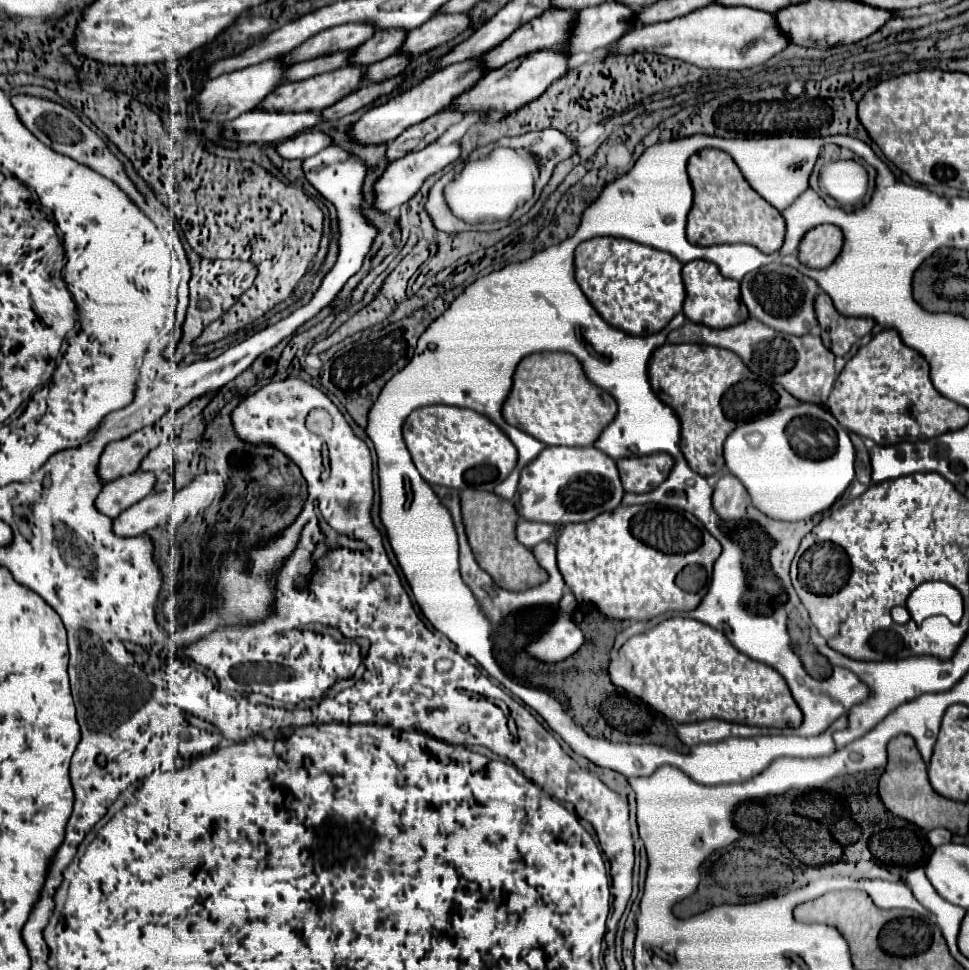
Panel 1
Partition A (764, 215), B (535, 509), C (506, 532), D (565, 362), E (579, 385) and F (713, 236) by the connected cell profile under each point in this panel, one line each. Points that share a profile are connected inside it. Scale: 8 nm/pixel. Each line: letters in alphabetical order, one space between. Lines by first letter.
A F
B
C
D E

